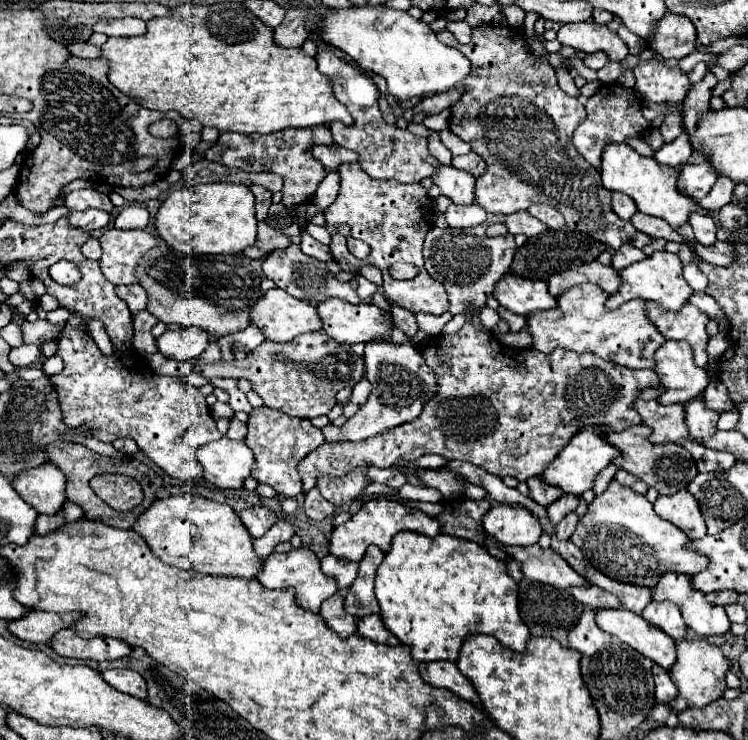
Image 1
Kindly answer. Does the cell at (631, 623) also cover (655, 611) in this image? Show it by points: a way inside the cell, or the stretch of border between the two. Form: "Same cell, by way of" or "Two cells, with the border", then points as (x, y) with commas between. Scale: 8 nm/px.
Two cells, with the border (642, 615), (647, 620), (647, 623), (653, 624), (656, 628), (659, 628), (659, 631), (665, 632), (677, 643)

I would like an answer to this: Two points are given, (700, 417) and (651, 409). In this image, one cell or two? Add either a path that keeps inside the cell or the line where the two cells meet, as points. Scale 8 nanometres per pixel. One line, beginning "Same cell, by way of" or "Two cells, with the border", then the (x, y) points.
Two cells, with the border (684, 405), (686, 411), (685, 421), (686, 426), (688, 427), (690, 438)

